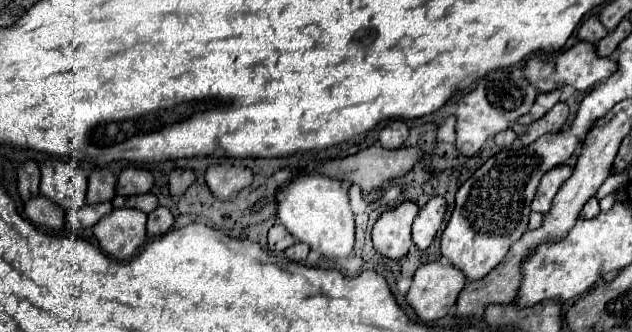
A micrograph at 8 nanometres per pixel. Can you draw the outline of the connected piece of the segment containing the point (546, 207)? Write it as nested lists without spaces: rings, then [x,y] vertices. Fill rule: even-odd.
[[[559,164],[555,168],[551,168],[539,182],[537,194],[531,202],[531,210],[547,214],[551,210],[551,202],[557,194],[557,190],[563,186],[563,182],[573,174],[573,168],[569,164]]]

